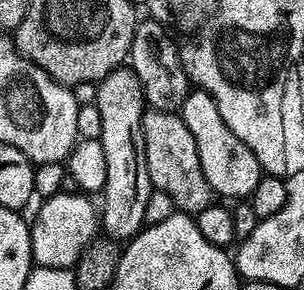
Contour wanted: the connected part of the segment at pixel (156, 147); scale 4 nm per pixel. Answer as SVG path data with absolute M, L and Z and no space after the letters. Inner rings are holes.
M151 109L145 110L142 129L146 169L150 173L153 188L167 193L170 201L174 201L177 212L195 217L214 202L214 193L210 189L210 181L206 181L206 173L202 173L202 161L198 161L198 145L194 145L190 129L186 129L177 112Z

